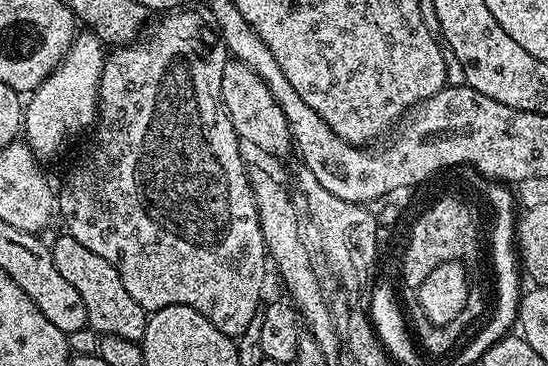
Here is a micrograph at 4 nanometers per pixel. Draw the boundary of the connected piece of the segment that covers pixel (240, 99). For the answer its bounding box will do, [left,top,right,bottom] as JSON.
[221,60,294,158]

